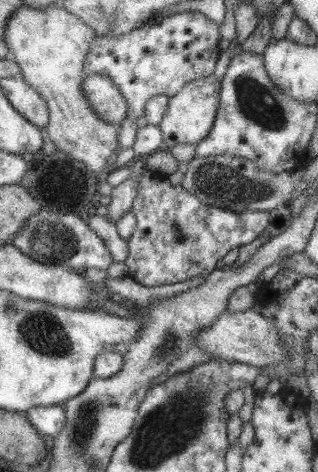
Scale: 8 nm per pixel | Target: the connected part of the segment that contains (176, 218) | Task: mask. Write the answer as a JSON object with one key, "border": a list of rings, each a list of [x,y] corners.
{"border":[[[143,156],[133,159],[128,178],[137,178],[137,191],[129,209],[136,226],[127,239],[128,255],[123,263],[127,266],[127,276],[144,286],[183,282],[196,276],[209,276],[218,267],[218,262],[223,256],[232,248],[257,238],[269,220],[269,211],[235,213],[199,201],[180,184],[172,185],[165,175],[149,167]]]}

